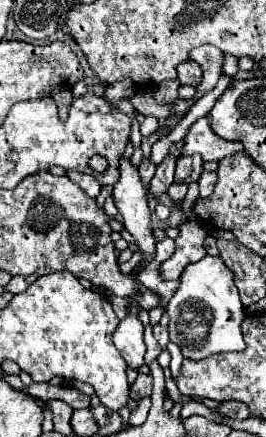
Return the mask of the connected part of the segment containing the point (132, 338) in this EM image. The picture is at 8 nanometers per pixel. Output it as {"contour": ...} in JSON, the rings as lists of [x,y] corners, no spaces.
{"contour":[[[128,299],[128,315],[118,323],[112,335],[114,345],[118,347],[120,355],[134,369],[138,369],[144,363],[144,353],[146,353],[144,325],[140,321],[140,311],[142,307],[138,305],[138,301]]]}

